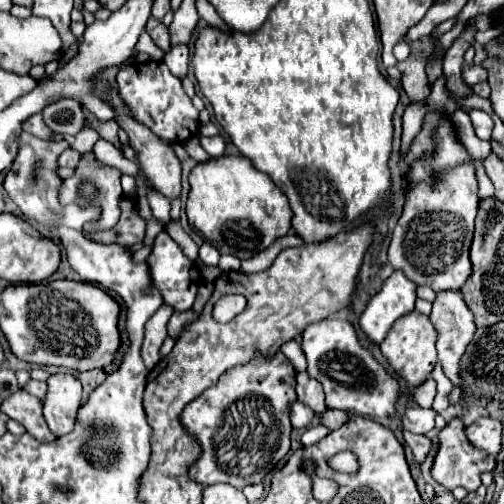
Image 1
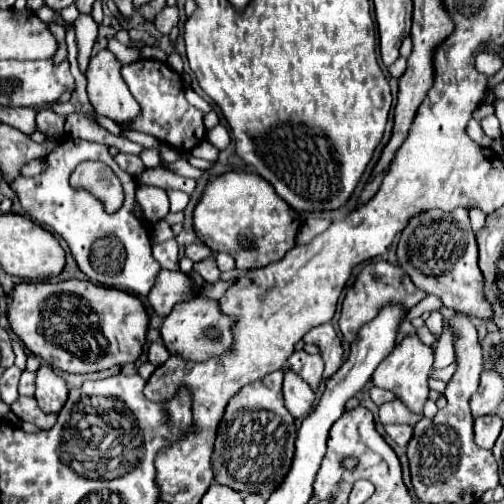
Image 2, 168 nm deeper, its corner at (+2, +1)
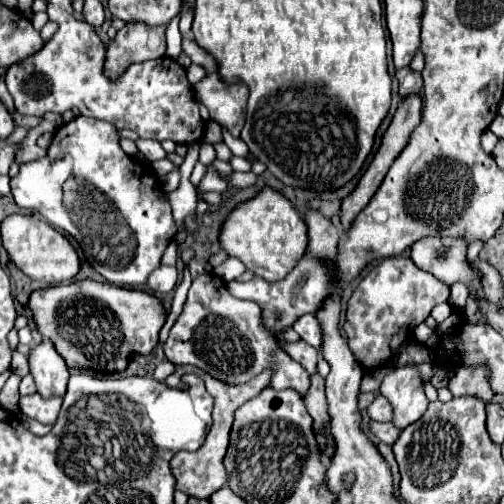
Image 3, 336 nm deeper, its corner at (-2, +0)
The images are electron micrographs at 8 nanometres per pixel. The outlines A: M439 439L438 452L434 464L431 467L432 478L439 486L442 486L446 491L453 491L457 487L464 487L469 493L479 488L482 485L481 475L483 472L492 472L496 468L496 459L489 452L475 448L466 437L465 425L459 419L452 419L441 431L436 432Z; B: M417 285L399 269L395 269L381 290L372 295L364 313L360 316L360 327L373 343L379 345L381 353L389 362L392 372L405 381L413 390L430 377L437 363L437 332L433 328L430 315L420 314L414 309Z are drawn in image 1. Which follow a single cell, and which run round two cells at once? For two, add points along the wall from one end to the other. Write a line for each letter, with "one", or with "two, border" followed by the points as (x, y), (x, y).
A: one
B: two, border (414, 309), (402, 315), (389, 328), (379, 345)

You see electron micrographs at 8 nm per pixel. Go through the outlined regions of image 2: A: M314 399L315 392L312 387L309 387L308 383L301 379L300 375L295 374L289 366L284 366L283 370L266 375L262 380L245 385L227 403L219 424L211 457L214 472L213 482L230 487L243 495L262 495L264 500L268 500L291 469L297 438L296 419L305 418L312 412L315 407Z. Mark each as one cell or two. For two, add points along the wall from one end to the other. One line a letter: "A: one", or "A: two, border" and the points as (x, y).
A: two, border (283, 370), (282, 393), (284, 396), (284, 406), (295, 419)

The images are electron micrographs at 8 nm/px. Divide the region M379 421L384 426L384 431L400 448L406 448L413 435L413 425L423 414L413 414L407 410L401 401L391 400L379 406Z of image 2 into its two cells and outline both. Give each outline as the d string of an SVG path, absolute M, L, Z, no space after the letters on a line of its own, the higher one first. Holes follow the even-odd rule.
M391 400L379 406L379 421L385 425L391 424L408 424L413 426L420 419L423 419L423 414L413 414L407 410L401 401Z
M391 424L385 425L384 431L388 434L394 443L397 443L400 448L406 448L410 438L413 435L413 426L408 424Z

